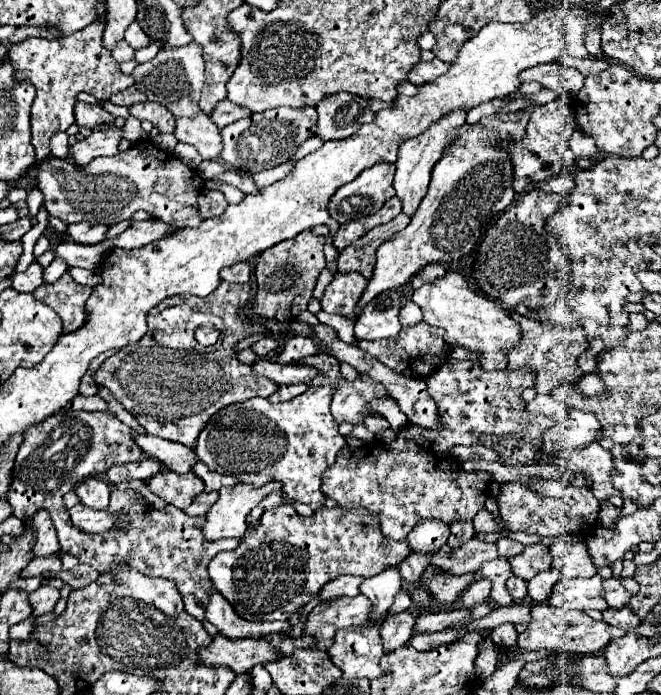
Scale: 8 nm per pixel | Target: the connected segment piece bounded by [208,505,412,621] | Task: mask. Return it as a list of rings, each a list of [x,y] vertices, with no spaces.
[[[278,505],[268,509],[260,517],[260,523],[246,531],[236,549],[218,553],[210,561],[208,573],[216,591],[232,603],[240,617],[248,621],[286,621],[300,605],[306,605],[314,595],[318,595],[328,581],[340,575],[372,577],[388,567],[398,567],[410,553],[412,549],[408,547],[408,541],[384,537],[380,523],[376,523],[376,517],[370,511],[364,511],[364,507],[358,507],[356,511],[344,507],[320,507],[312,517],[302,517],[292,505]]]

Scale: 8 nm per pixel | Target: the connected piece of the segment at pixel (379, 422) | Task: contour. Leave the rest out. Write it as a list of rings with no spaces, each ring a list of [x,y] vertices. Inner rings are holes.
[[[366,417],[366,419],[364,419],[364,425],[366,425],[366,429],[368,429],[370,433],[374,433],[374,435],[378,435],[378,433],[382,433],[384,429],[390,427],[384,417]]]

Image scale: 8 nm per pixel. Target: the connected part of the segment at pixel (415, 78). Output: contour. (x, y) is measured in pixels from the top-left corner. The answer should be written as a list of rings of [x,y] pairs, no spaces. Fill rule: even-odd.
[[[434,59],[432,63],[424,63],[420,61],[408,75],[408,81],[416,83],[416,85],[424,85],[424,83],[430,83],[432,79],[438,79],[440,75],[444,75],[444,71],[448,71],[448,63],[440,61],[440,59]]]

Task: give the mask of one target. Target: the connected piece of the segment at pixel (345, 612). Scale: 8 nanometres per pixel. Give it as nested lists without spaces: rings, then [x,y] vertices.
[[[364,595],[352,599],[332,599],[332,603],[318,603],[304,625],[304,633],[312,635],[316,649],[328,651],[338,629],[364,627],[368,623],[370,601]]]

